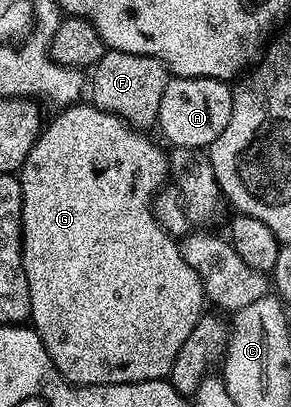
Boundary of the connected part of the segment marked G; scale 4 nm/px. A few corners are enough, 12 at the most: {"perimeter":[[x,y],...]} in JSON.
{"perimeter":[[90,102],[17,178],[30,326],[77,387],[166,380],[205,314],[168,152]]}

